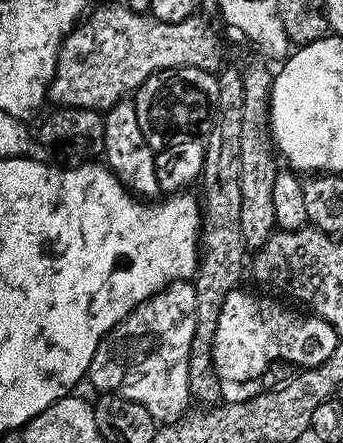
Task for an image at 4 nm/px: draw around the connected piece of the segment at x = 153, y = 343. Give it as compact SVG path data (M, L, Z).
M177 282L168 285L156 296L138 305L127 318L118 322L104 336L104 341L94 350L94 358L88 367L87 383L92 383L97 393L125 396L150 410L161 425L179 420L189 411L188 400L193 399L190 390L190 350L196 333L198 298L196 285L192 282Z

